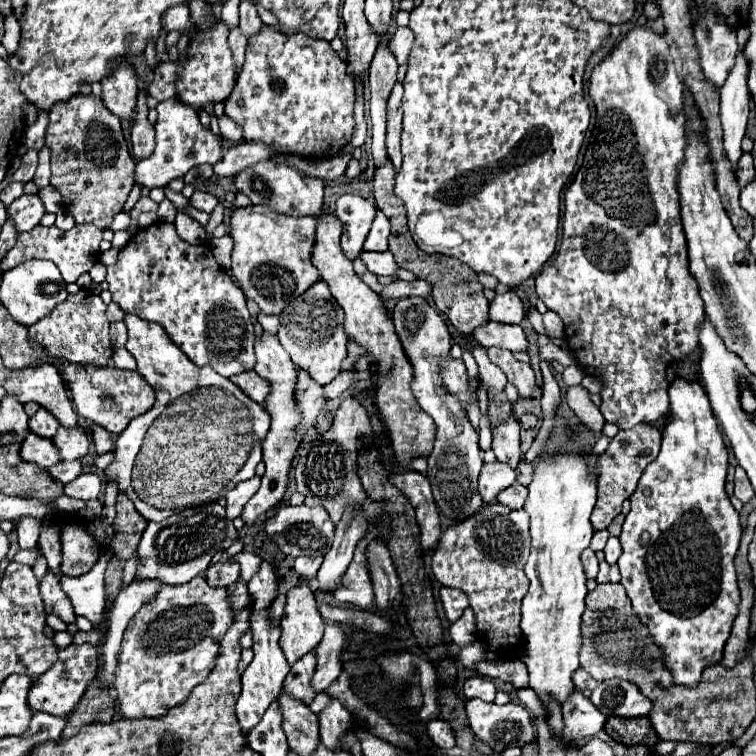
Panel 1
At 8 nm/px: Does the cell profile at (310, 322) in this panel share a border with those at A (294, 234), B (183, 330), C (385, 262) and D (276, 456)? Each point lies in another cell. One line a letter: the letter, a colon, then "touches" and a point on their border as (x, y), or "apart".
A: touches (298, 296)
B: apart
C: apart
D: touches (287, 352)

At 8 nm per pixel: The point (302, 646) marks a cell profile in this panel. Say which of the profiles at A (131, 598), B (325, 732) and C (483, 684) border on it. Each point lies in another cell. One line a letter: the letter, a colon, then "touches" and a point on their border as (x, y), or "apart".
A: apart
B: apart
C: apart

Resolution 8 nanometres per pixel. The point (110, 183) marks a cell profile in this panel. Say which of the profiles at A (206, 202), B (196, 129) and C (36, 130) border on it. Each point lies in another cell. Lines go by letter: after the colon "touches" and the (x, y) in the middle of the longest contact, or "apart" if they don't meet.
A: apart
B: touches (134, 172)
C: touches (45, 129)

